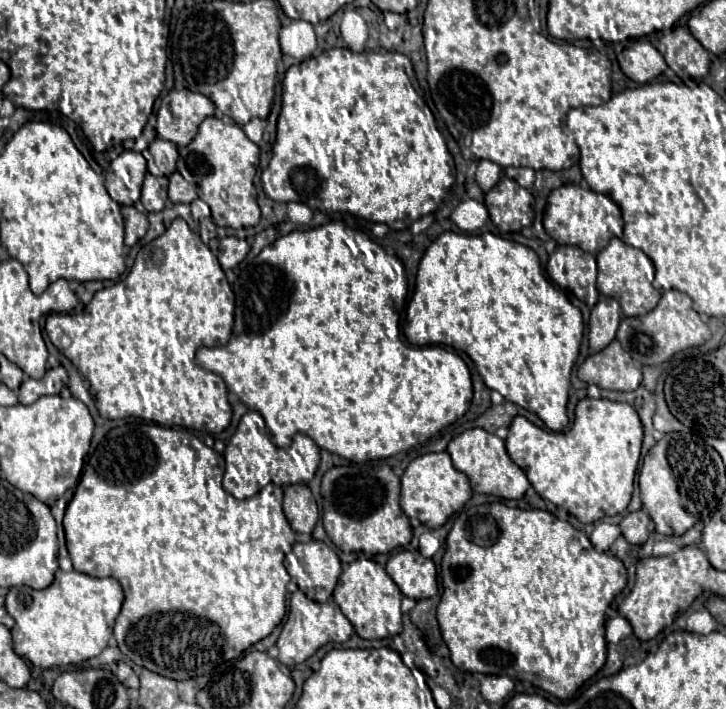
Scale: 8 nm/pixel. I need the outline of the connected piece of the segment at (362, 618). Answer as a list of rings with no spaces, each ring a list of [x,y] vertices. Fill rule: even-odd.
[[[356,559],[342,571],[334,589],[334,601],[362,639],[386,639],[402,631],[402,593],[386,571],[370,559]]]

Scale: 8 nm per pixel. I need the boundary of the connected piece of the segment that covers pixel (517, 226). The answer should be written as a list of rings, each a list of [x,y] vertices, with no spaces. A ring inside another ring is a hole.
[[[502,177],[486,193],[484,205],[500,233],[514,233],[532,225],[532,195],[514,179]]]

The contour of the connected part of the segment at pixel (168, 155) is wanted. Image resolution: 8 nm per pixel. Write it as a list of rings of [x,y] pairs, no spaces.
[[[154,139],[148,145],[148,151],[152,153],[154,163],[147,166],[147,170],[154,176],[169,176],[176,171],[178,161],[178,149],[170,141]]]

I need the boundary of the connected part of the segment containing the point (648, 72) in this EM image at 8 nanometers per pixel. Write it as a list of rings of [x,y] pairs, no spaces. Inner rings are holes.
[[[646,39],[628,41],[624,51],[618,55],[622,71],[636,83],[648,83],[666,71],[664,57]]]

